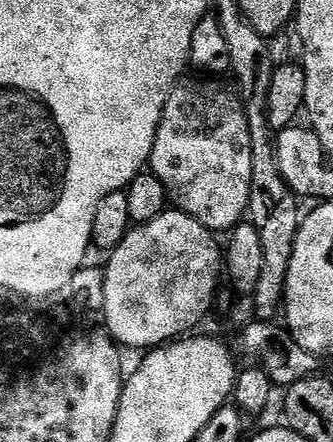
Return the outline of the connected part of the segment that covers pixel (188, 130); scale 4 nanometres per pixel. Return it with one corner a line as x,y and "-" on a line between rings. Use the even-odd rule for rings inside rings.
203,78
207,80
193,80
190,84
186,82
178,83
177,87
167,98
165,109
161,115
161,124
157,127
157,137
153,143
153,154
151,157
151,171
154,176
158,176
163,182
166,193
171,197
180,211
186,212
191,218
195,218
204,228
209,229
214,234
224,233
232,230
246,219
249,210
249,199
251,198
251,138
249,137
249,119
245,113
245,106
241,102
240,95
232,87
218,82
213,78

